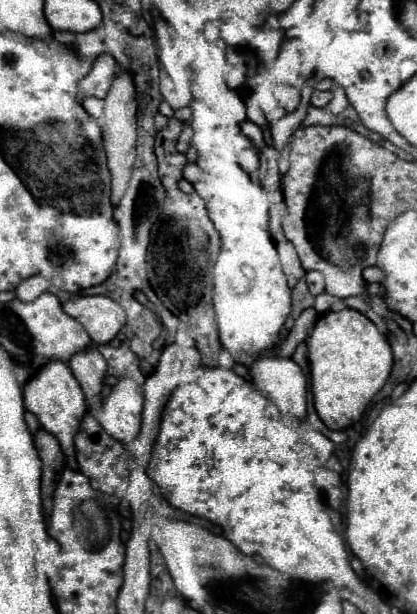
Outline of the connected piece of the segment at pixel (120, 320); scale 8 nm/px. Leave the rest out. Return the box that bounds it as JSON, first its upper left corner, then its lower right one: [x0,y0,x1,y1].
[64,296,126,346]

